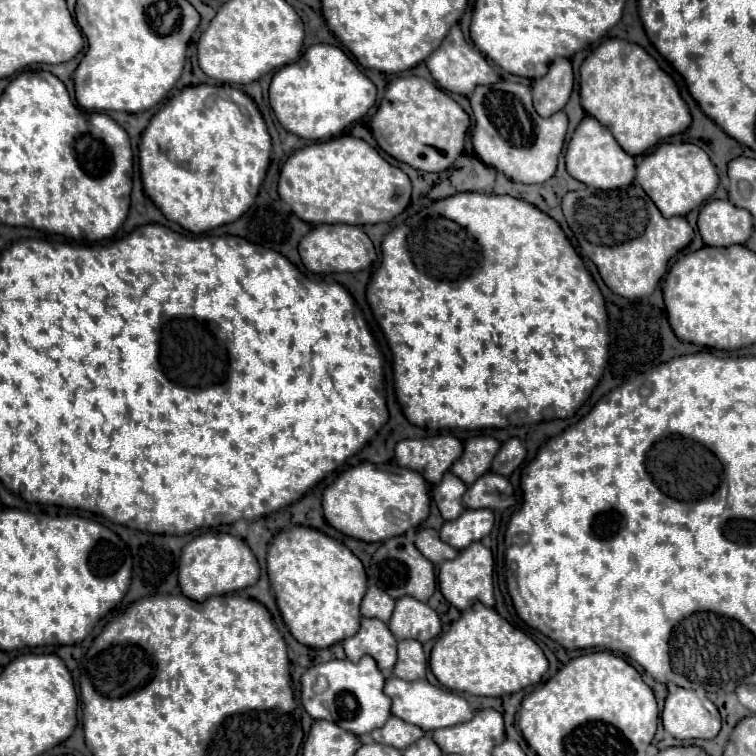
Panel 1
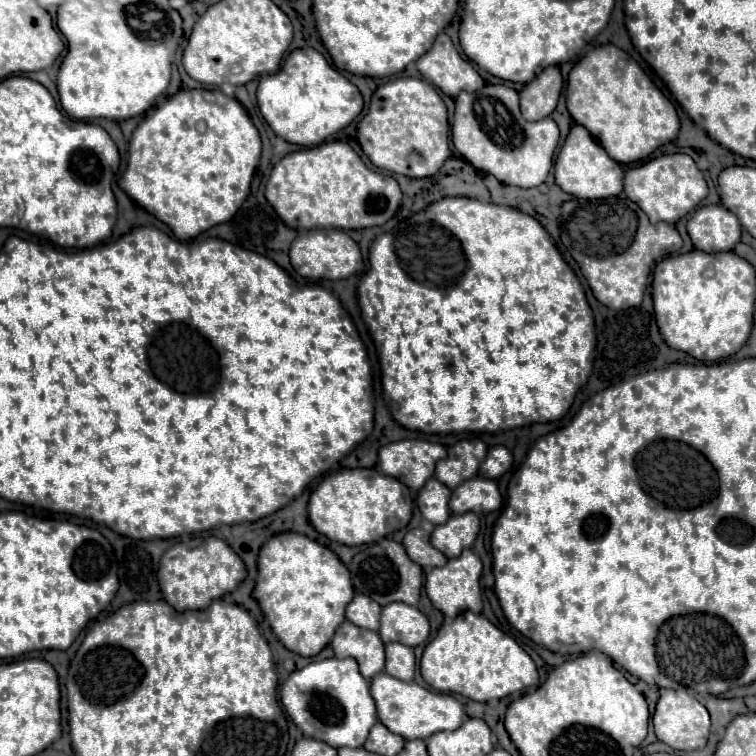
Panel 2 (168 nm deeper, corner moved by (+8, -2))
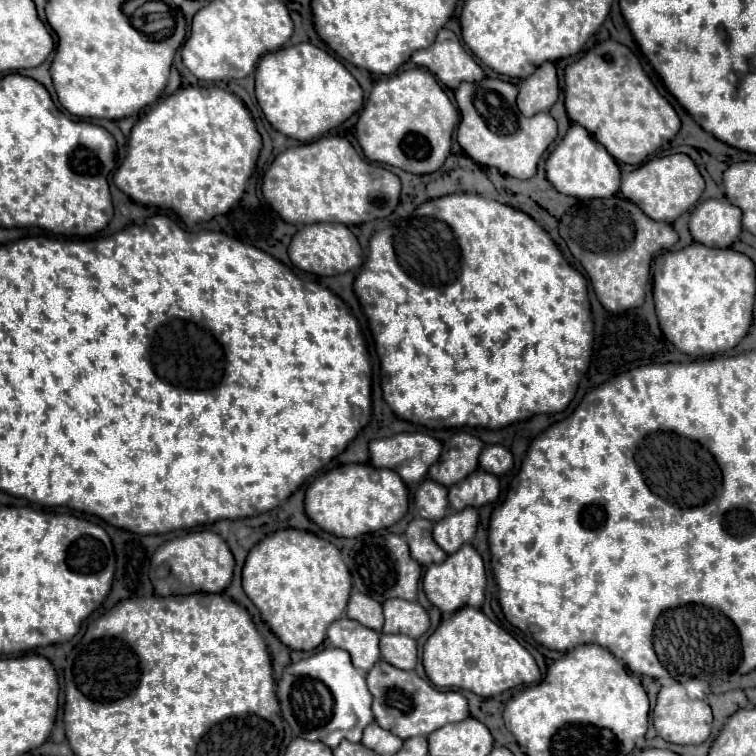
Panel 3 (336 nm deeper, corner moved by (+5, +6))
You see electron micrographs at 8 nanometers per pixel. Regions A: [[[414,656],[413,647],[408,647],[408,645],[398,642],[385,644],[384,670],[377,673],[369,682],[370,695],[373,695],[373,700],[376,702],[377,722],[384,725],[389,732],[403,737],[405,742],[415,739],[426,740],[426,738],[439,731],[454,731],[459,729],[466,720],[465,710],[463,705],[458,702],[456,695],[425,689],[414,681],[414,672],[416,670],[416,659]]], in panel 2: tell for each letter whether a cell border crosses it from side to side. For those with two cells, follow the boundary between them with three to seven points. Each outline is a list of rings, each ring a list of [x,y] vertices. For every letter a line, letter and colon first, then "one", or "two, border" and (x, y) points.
A: two, border (383, 670), (402, 680), (413, 680)

